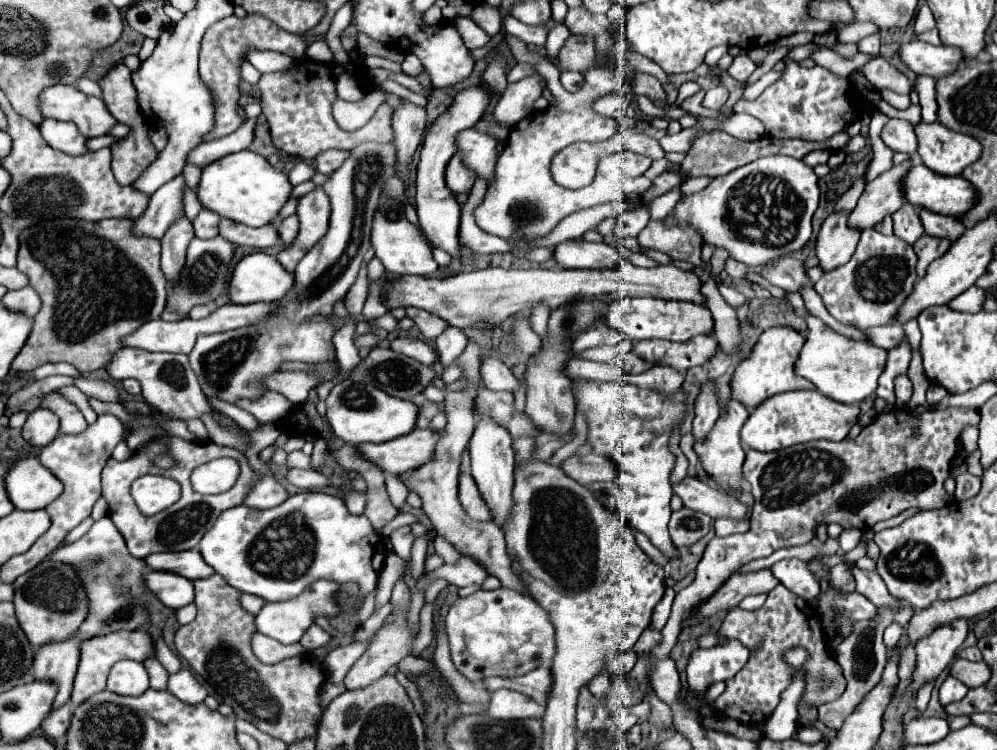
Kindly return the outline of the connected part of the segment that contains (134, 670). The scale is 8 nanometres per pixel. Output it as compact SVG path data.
M119 661L107 679L107 691L117 695L143 695L149 689L149 677L139 661Z

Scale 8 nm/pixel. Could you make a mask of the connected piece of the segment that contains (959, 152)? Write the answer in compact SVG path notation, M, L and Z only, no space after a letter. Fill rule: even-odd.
M923 121L915 127L917 139L919 139L919 155L925 167L929 167L935 173L941 173L945 177L957 177L961 175L961 171L971 165L973 161L979 159L981 155L981 145L975 137L965 135L965 133L955 133L951 129L947 129L941 123L933 123L933 125L925 125Z

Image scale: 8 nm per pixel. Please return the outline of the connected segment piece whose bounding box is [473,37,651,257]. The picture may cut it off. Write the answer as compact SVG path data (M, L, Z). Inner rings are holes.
M505 37L505 39L519 63L531 63L537 69L537 73L545 77L549 91L555 93L557 105L547 107L551 111L529 113L523 121L519 121L511 129L505 149L503 149L501 157L497 159L495 177L489 183L483 201L473 209L473 217L485 233L507 239L511 243L509 253L513 257L525 257L527 243L549 235L557 227L557 223L561 219L565 219L567 215L587 209L587 207L615 201L619 197L621 183L631 177L641 177L649 169L651 159L643 157L639 153L633 153L633 151L603 155L597 165L597 175L591 185L587 185L583 189L575 189L575 191L555 185L555 181L551 179L551 173L549 173L549 165L551 165L551 157L557 151L565 149L571 143L579 143L579 141L583 141L583 143L607 141L609 137L615 135L615 131L621 125L633 127L641 119L607 119L607 117L595 115L591 109L591 103L595 97L613 93L621 87L623 77L619 71L615 71L611 67L589 69L585 85L577 93L567 93L559 81L557 67L547 57L543 57L537 51L529 51L527 45L515 37Z

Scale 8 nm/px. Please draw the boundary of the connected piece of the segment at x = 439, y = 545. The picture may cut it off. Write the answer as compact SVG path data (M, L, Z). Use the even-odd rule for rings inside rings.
M435 535L433 547L435 547L435 553L439 553L439 555L445 559L445 563L455 563L457 557L459 557L459 555L455 553L455 549L449 545L449 541L445 541L441 535Z

